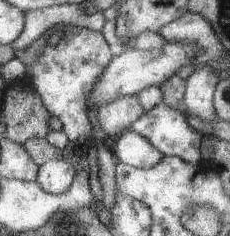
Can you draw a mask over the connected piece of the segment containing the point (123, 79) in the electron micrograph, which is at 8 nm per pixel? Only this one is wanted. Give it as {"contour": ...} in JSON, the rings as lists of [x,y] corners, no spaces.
{"contour":[[[166,42],[160,49],[139,50],[131,47],[124,50],[120,55],[114,56],[108,67],[102,72],[101,79],[89,93],[89,105],[96,107],[108,106],[110,102],[118,98],[136,96],[144,88],[157,85],[160,87],[163,81],[172,77],[182,66],[193,63],[195,47],[190,44],[176,44]]]}

